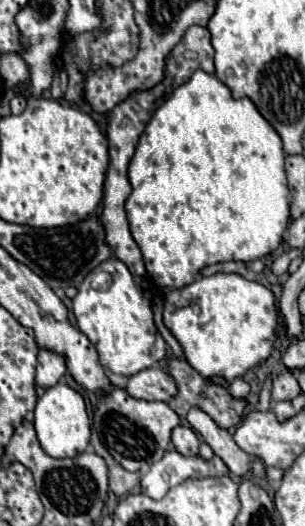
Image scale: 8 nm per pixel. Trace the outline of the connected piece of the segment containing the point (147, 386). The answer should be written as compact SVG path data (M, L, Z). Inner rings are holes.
M143 369L129 377L125 391L135 399L169 401L177 393L175 381L163 369Z

